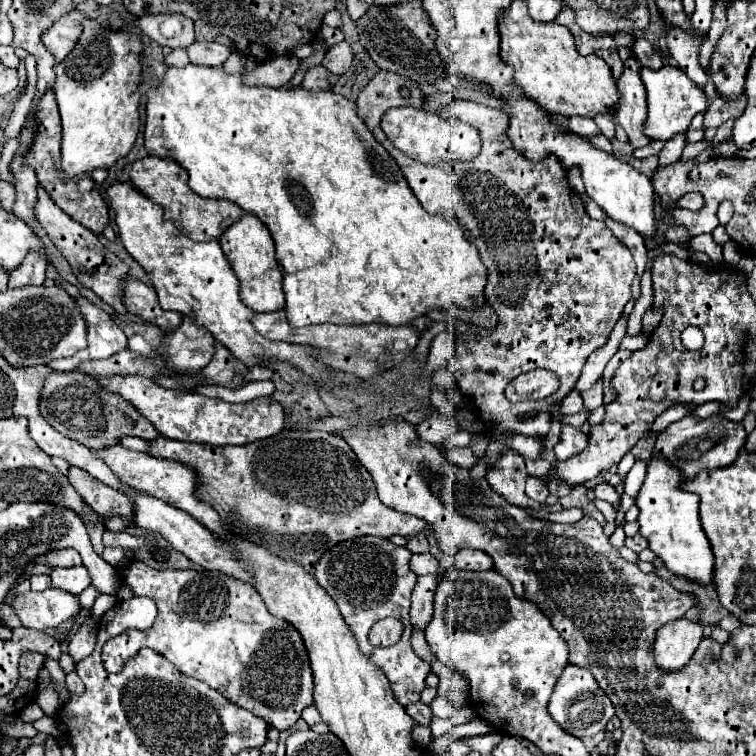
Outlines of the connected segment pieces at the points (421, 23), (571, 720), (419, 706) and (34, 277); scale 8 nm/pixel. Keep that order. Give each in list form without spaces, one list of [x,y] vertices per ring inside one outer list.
[[[406,2],[388,8],[370,6],[370,10],[356,24],[362,46],[380,68],[408,76],[420,84],[432,84],[438,78],[448,76],[448,64],[440,58],[434,44],[436,32],[432,30],[420,2]]]
[[[568,664],[554,686],[554,694],[548,702],[548,712],[568,734],[582,738],[604,730],[606,722],[614,716],[614,706],[588,670]]]
[[[416,702],[416,704],[410,704],[410,706],[406,708],[406,712],[408,712],[418,724],[430,726],[430,720],[432,720],[432,710],[430,710],[430,706],[426,706],[426,704],[422,704],[422,702]]]
[[[38,250],[28,252],[24,262],[10,272],[8,288],[20,288],[20,286],[28,286],[28,284],[34,284],[34,286],[42,284],[46,280],[46,276],[44,276],[46,264],[48,264],[48,260],[44,258],[44,254],[40,254]]]

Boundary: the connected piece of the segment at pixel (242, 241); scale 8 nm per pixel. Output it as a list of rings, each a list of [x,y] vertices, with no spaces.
[[[242,214],[236,224],[228,226],[228,230],[220,236],[220,246],[230,260],[236,276],[240,278],[240,296],[246,306],[256,312],[274,312],[284,308],[284,292],[282,292],[282,274],[278,270],[278,260],[274,254],[274,242],[268,228],[260,222],[258,216]]]

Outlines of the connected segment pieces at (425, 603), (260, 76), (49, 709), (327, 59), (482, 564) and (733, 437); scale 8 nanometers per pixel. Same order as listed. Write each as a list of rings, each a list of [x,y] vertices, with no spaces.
[[[418,576],[410,608],[410,622],[416,630],[426,628],[426,624],[432,620],[432,600],[436,586],[438,586],[438,576]]]
[[[282,56],[274,58],[270,62],[258,64],[256,70],[244,72],[244,82],[250,86],[284,86],[290,82],[298,68],[298,58],[296,56]]]
[[[48,686],[48,688],[44,688],[42,690],[42,694],[38,696],[38,706],[42,708],[42,712],[46,714],[46,716],[54,716],[56,714],[56,710],[58,710],[58,706],[60,706],[60,700],[58,700],[58,694],[52,690],[52,686]]]
[[[344,40],[344,42],[334,44],[332,48],[328,48],[322,64],[334,74],[344,74],[352,64],[352,48],[350,48],[350,44]]]
[[[458,550],[458,554],[454,556],[454,568],[482,572],[482,570],[492,570],[494,566],[488,554],[484,554],[482,550]]]
[[[722,414],[710,416],[706,420],[700,420],[696,416],[686,416],[674,424],[670,424],[656,440],[654,454],[664,454],[674,466],[678,466],[684,474],[684,478],[694,478],[702,470],[714,470],[714,468],[726,468],[730,466],[742,446],[746,442],[746,432],[740,422],[732,422],[724,418]]]

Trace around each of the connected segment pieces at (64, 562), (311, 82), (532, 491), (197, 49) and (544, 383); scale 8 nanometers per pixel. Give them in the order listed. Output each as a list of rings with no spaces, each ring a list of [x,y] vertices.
[[[66,548],[66,550],[52,550],[52,552],[48,552],[46,562],[48,562],[50,566],[60,566],[60,568],[72,568],[72,566],[82,564],[80,554],[78,554],[76,550],[72,550],[72,548]]]
[[[318,64],[318,66],[314,66],[314,68],[308,68],[308,70],[306,70],[306,76],[304,76],[302,86],[304,86],[304,88],[310,88],[310,90],[330,88],[330,86],[328,86],[326,76],[328,76],[328,70],[324,70],[324,66],[322,66],[322,64]]]
[[[528,476],[526,480],[525,493],[532,500],[540,502],[540,504],[544,504],[544,502],[546,502],[546,498],[548,498],[547,485],[544,484],[542,478],[537,476]]]
[[[192,42],[188,46],[190,62],[204,64],[204,66],[220,66],[228,56],[230,50],[218,42]]]
[[[532,370],[526,374],[520,374],[514,378],[506,388],[506,398],[510,402],[522,402],[522,400],[540,400],[552,394],[558,388],[558,376],[550,370]]]

